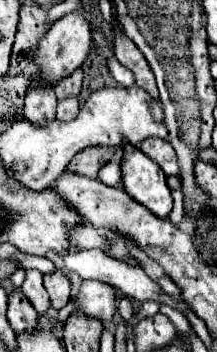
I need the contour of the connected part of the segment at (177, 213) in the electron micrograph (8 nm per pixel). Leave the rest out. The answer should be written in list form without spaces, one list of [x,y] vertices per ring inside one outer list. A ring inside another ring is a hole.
[[[173,191],[173,199],[175,199],[175,207],[173,207],[171,215],[169,215],[169,221],[171,221],[173,225],[179,225],[181,219],[183,219],[183,215],[185,215],[185,209],[183,209],[183,195],[181,195],[181,191]]]

